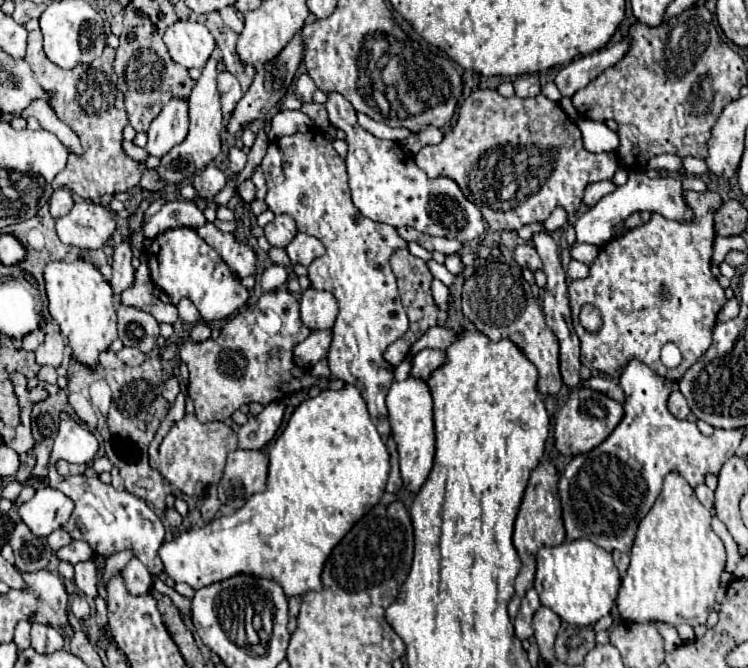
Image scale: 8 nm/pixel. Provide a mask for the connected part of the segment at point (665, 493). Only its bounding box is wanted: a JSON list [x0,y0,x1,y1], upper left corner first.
[618,472,726,626]

